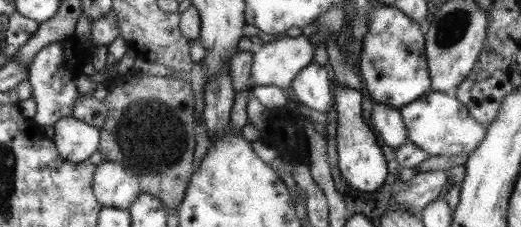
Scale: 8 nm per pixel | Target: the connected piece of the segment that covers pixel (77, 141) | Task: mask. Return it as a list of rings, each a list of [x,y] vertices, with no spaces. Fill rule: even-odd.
[[[64,117],[53,125],[52,141],[60,158],[68,163],[80,163],[97,151],[98,128],[77,121],[74,117]]]

